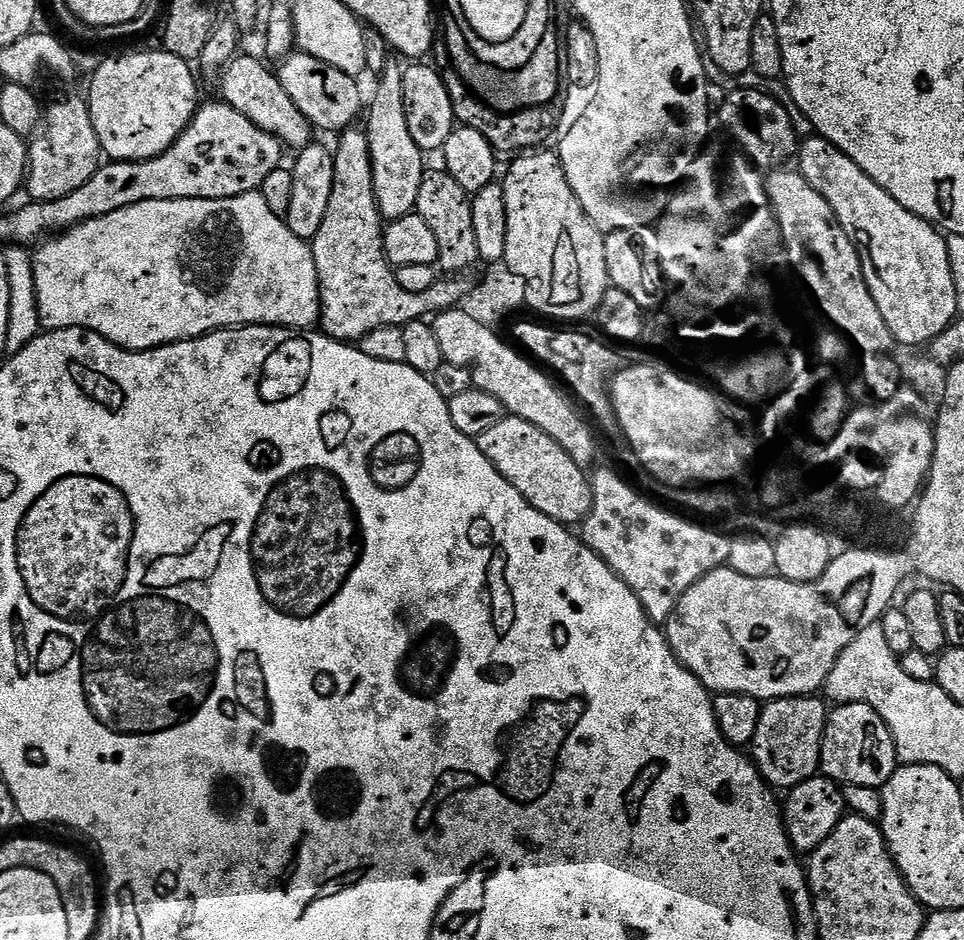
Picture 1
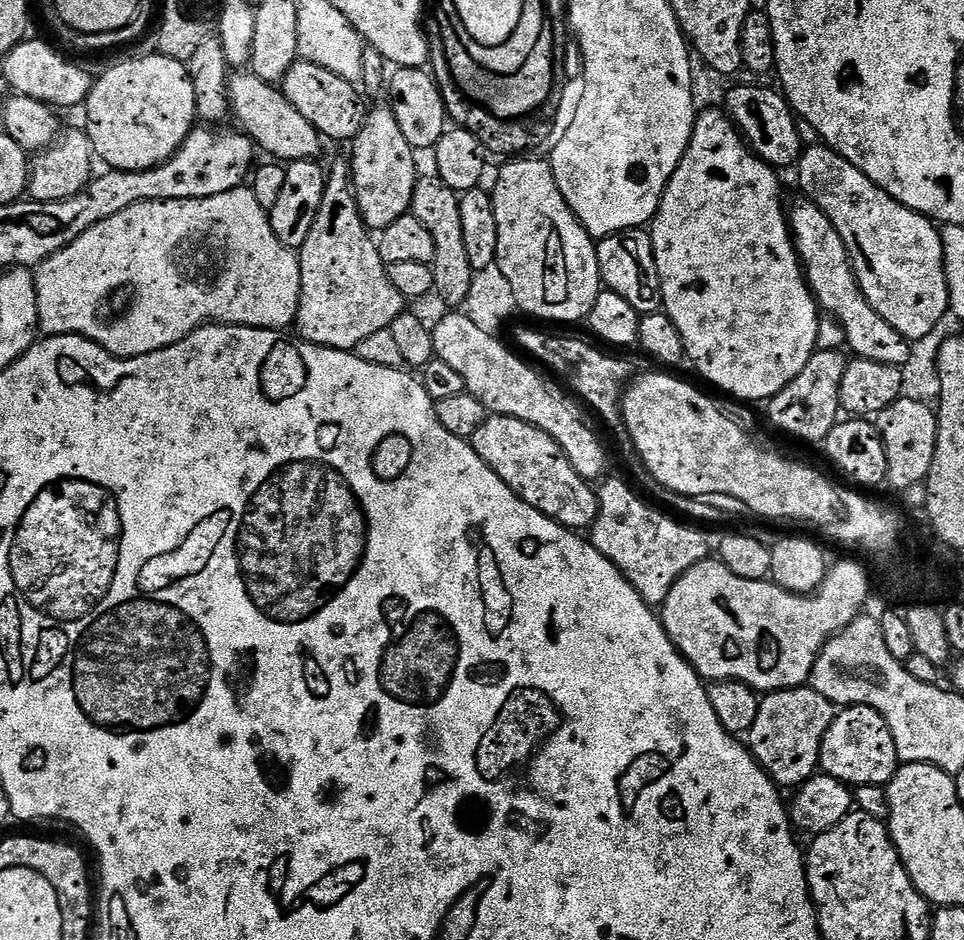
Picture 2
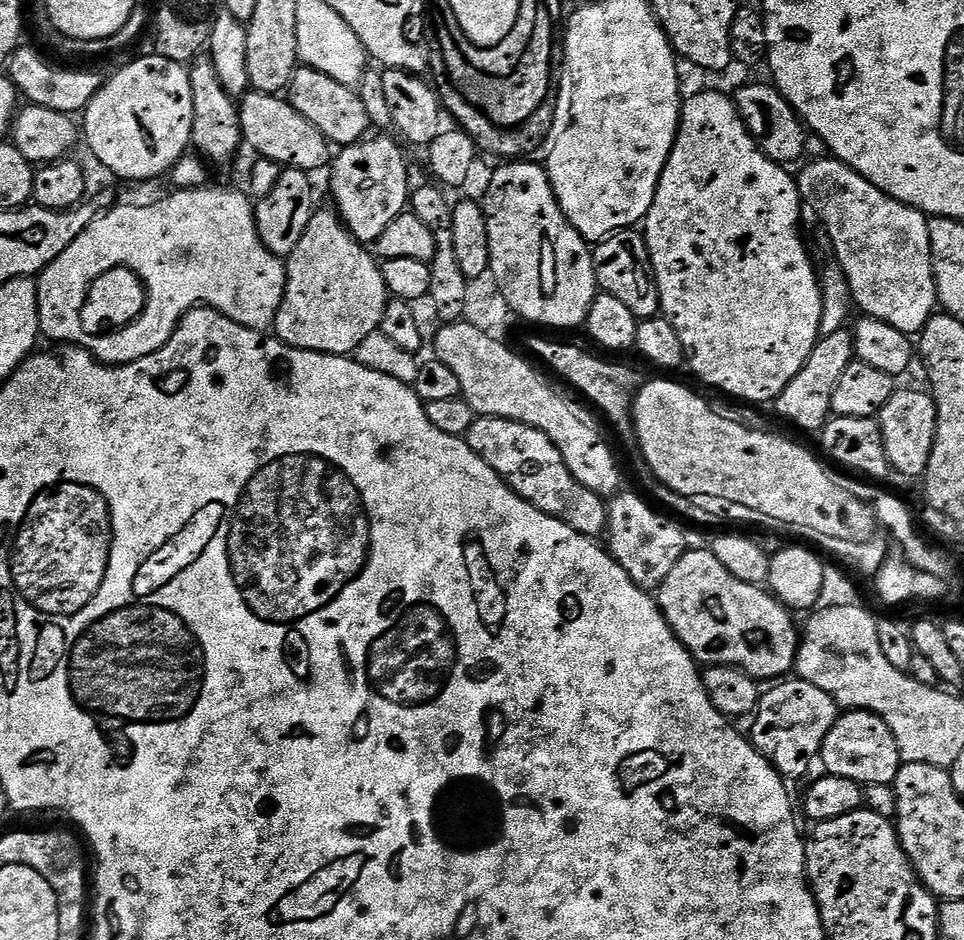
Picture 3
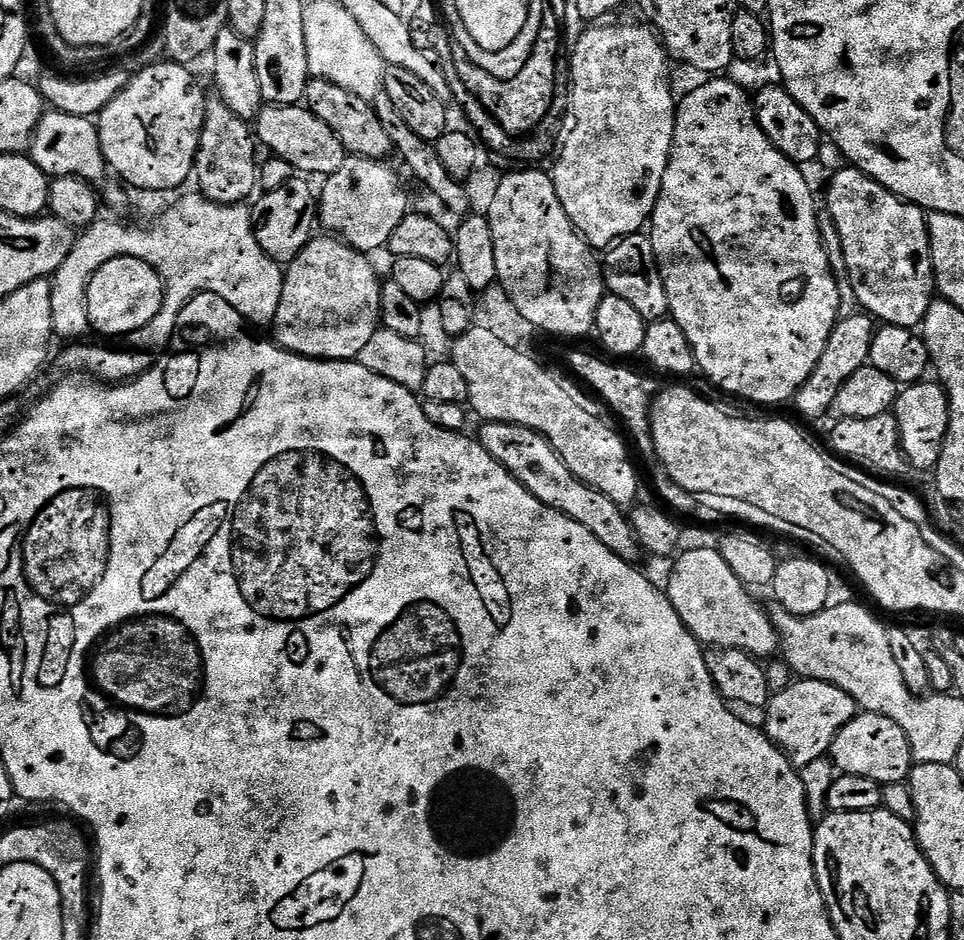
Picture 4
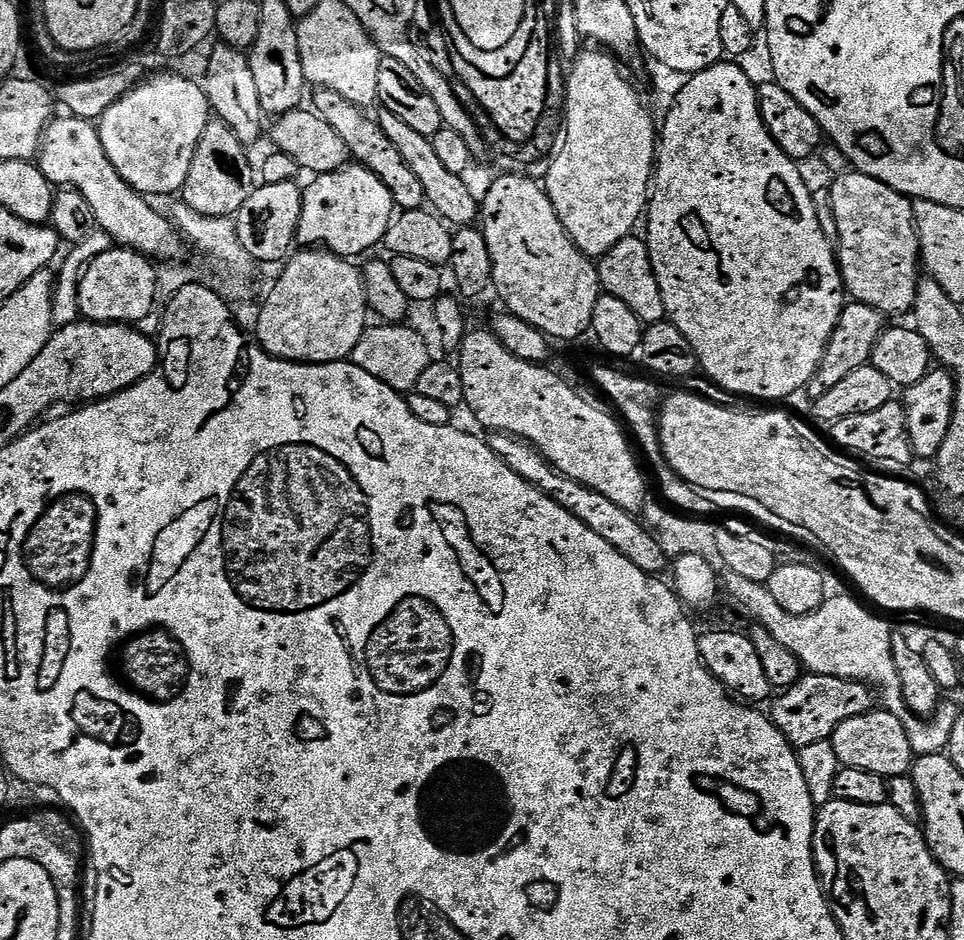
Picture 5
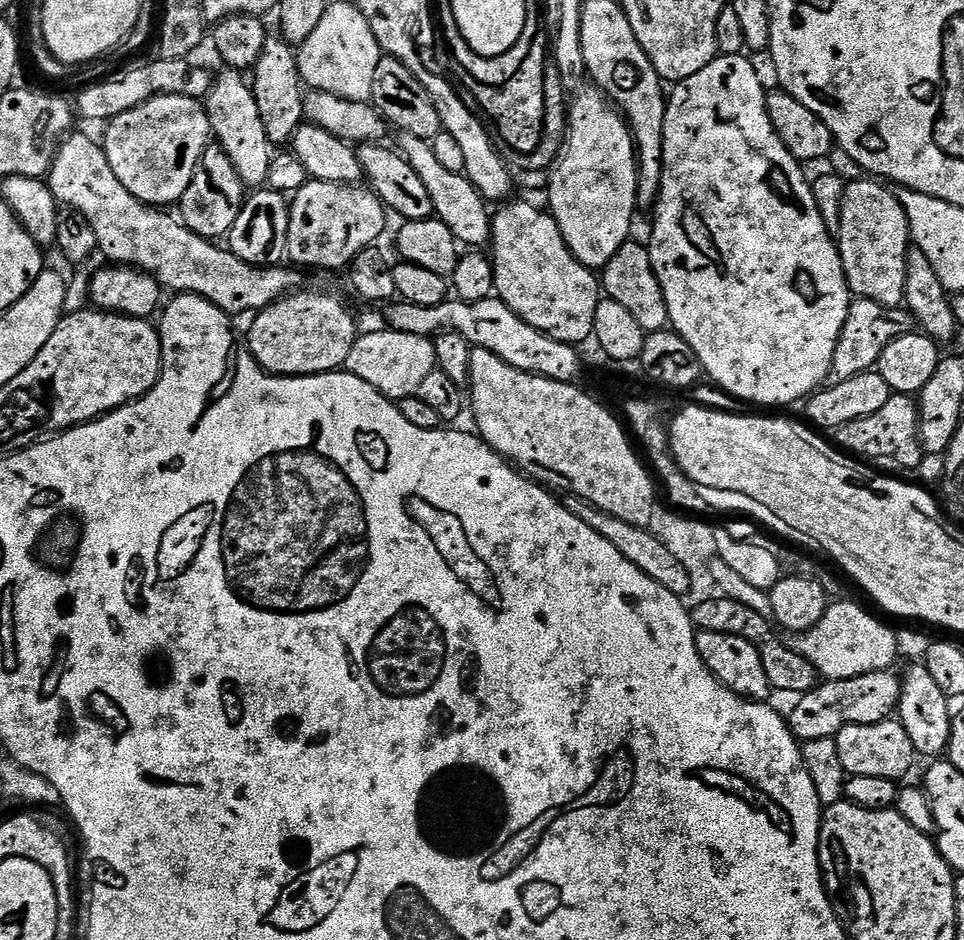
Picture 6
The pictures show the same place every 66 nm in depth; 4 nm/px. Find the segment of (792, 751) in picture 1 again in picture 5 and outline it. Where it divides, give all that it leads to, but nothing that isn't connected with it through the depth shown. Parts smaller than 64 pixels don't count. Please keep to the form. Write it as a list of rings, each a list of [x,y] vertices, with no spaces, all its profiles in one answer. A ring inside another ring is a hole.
[[[808,674],[792,688],[775,697],[776,705],[770,711],[770,719],[778,726],[789,744],[801,750],[818,742],[831,741],[834,730],[838,730],[842,722],[873,711],[872,695],[874,696],[873,689],[867,684],[833,676]]]

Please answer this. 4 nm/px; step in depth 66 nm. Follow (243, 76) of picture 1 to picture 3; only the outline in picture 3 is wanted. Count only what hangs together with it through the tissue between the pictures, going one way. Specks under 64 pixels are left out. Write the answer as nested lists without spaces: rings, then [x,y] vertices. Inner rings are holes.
[[[252,90],[239,101],[240,125],[245,141],[249,145],[252,143],[263,159],[272,160],[284,168],[301,168],[309,174],[316,174],[319,168],[327,169],[334,160],[332,141],[287,99],[280,99],[284,98],[270,92]]]

